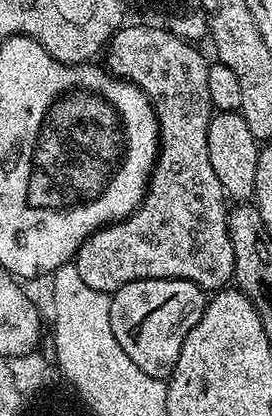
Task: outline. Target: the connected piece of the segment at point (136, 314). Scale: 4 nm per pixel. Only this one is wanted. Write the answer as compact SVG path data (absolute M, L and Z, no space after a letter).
M138 280L113 293L109 322L113 322L113 335L121 350L133 358L133 366L141 366L150 376L167 378L189 330L197 326L207 302L204 289L188 280Z

